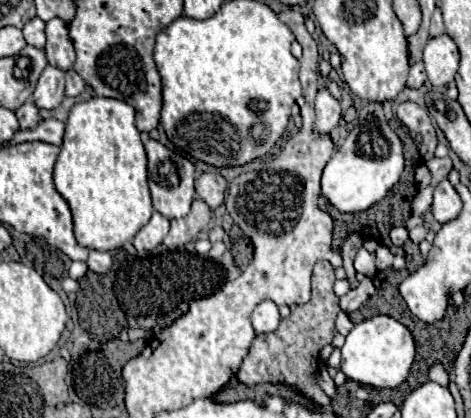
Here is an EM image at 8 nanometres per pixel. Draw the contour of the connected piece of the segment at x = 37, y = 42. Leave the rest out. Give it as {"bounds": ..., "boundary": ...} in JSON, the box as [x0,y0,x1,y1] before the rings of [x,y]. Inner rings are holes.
{"bounds":[22,17,46,49],"boundary":[[[34,17],[32,21],[28,21],[22,29],[24,37],[26,37],[26,43],[32,45],[32,47],[38,47],[38,49],[44,49],[44,45],[46,45],[44,29],[46,29],[46,23],[40,17]]]}

